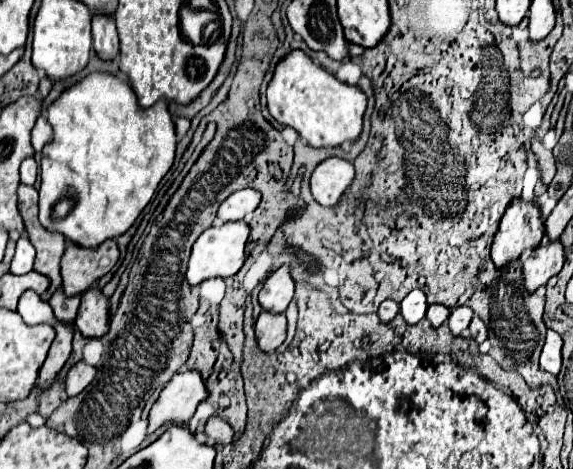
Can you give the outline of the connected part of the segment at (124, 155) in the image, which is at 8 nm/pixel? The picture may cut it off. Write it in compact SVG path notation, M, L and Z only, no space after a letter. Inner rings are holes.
M93 71L73 87L65 89L43 111L53 127L53 139L43 147L41 155L41 187L39 187L39 221L51 231L59 231L67 241L81 247L97 247L103 239L115 239L125 233L145 205L151 201L159 181L173 165L175 157L175 123L171 119L165 99L159 99L153 107L141 109L137 95L119 73ZM61 199L73 199L73 209L65 217L53 217L53 207Z

